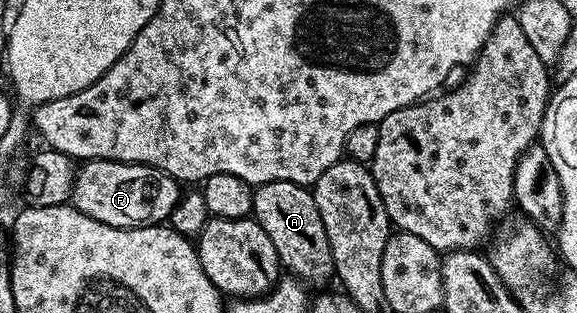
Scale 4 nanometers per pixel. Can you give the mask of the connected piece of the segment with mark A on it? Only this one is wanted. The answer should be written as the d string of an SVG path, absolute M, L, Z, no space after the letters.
M270 181L261 183L252 192L251 218L256 220L262 229L266 229L266 237L270 237L274 249L280 258L280 266L289 276L295 277L305 284L324 283L333 278L332 254L330 241L326 238L326 225L322 225L322 217L318 214L318 205L314 201L311 190L305 184L294 181Z

